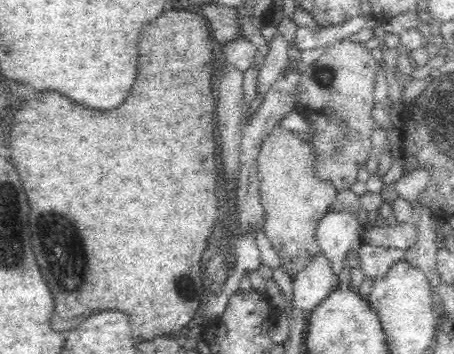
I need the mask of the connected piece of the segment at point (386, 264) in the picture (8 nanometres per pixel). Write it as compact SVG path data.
M362 244L357 248L358 265L364 279L384 277L391 266L402 260L402 250L383 245Z

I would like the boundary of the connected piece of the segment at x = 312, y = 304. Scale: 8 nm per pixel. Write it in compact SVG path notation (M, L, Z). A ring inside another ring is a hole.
M318 250L308 264L297 272L293 283L293 307L313 310L338 286L338 276L332 270L332 260Z

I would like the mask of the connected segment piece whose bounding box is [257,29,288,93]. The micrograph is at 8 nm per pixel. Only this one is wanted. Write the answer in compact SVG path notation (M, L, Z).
M276 29L270 35L270 40L266 42L266 54L264 54L264 62L262 62L258 74L257 88L260 92L265 92L268 85L279 75L287 63L287 46L286 38Z

